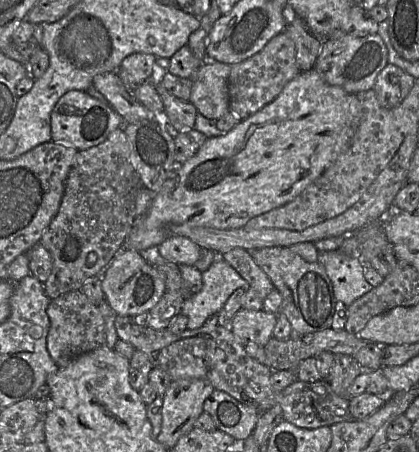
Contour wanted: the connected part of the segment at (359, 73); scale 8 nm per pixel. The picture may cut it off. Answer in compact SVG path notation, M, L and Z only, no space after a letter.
M340 30L323 40L314 68L330 85L340 86L346 92L357 94L373 88L380 71L388 64L388 50L376 33L356 37Z

